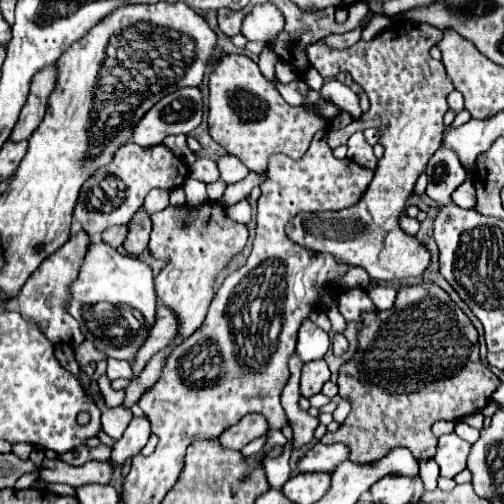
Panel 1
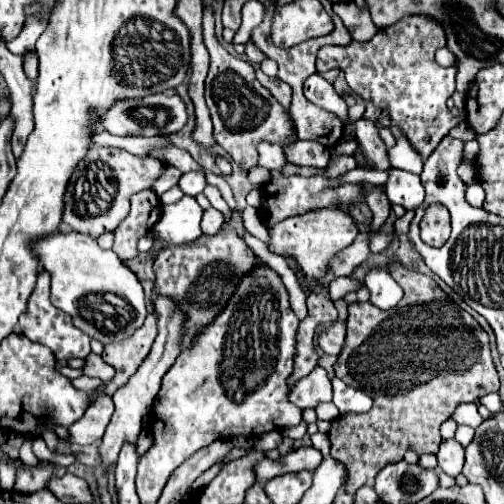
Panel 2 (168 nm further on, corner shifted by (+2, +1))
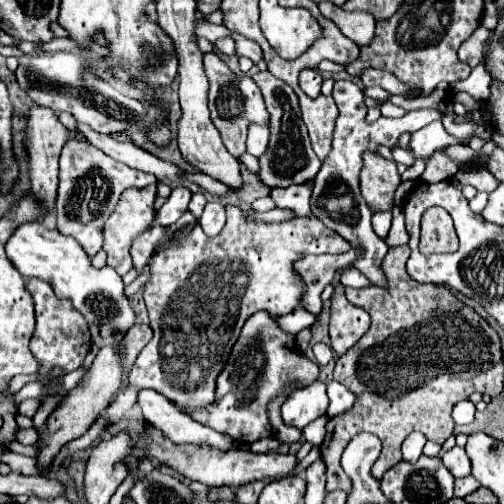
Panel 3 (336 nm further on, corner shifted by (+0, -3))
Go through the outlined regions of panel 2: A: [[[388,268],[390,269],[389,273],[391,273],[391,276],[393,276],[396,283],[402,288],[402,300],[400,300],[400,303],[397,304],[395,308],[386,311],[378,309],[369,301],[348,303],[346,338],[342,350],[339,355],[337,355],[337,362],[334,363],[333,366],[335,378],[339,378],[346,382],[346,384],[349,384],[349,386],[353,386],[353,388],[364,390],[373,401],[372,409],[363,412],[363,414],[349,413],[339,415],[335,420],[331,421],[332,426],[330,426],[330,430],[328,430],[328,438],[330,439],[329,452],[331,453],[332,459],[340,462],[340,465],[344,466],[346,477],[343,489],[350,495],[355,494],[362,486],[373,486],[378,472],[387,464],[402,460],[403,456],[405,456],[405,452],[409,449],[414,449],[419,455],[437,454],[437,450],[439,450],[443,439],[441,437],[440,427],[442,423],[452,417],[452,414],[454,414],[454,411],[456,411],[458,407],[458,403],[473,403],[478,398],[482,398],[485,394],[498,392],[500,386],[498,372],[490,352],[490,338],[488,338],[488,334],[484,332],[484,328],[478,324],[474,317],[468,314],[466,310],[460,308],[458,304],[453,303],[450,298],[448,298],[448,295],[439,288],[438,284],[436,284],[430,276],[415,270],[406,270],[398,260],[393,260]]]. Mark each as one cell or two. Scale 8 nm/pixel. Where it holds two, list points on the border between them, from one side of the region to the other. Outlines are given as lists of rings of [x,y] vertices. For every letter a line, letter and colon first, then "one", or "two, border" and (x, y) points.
A: one

